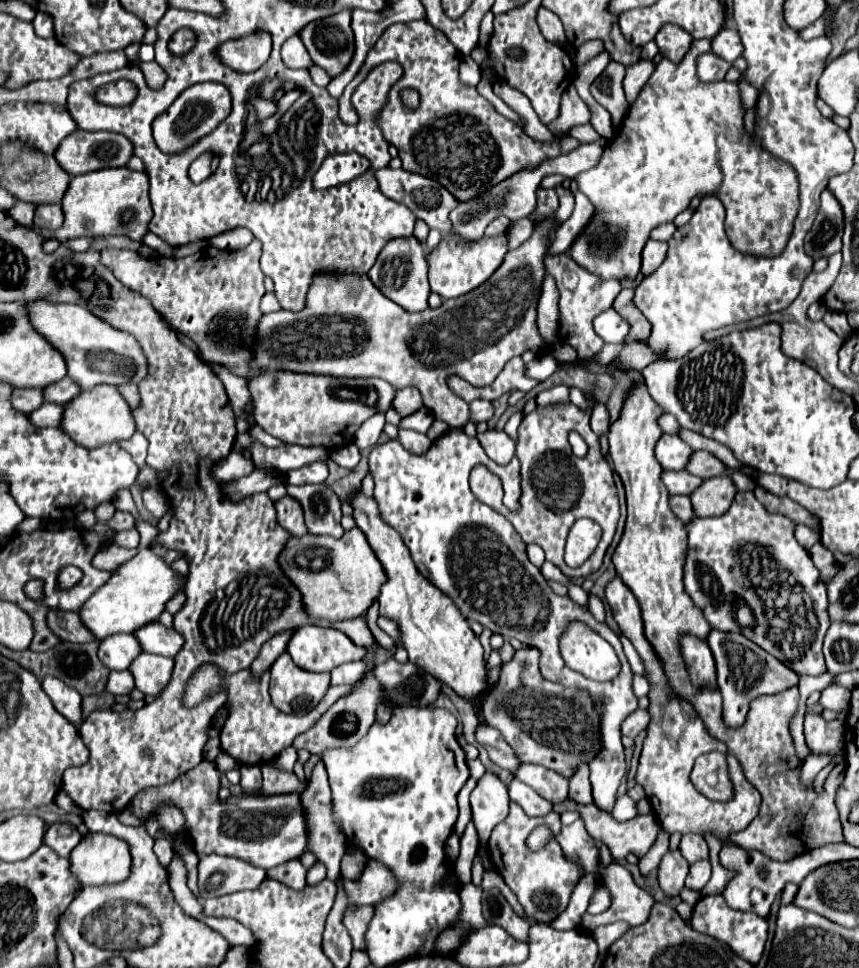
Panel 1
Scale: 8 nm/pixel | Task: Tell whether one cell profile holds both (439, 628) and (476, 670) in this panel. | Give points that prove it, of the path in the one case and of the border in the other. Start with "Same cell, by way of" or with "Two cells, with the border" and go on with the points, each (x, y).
Same cell, by way of (473, 670)

